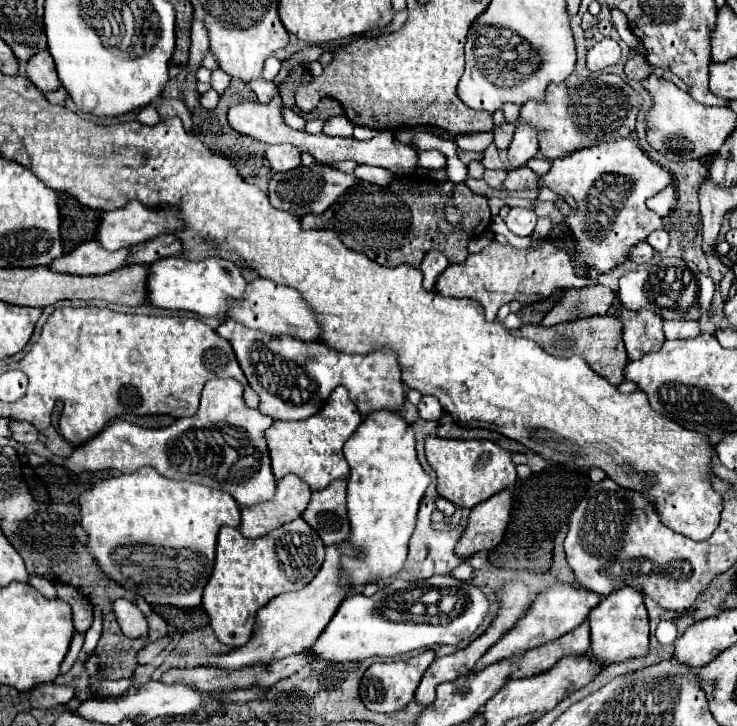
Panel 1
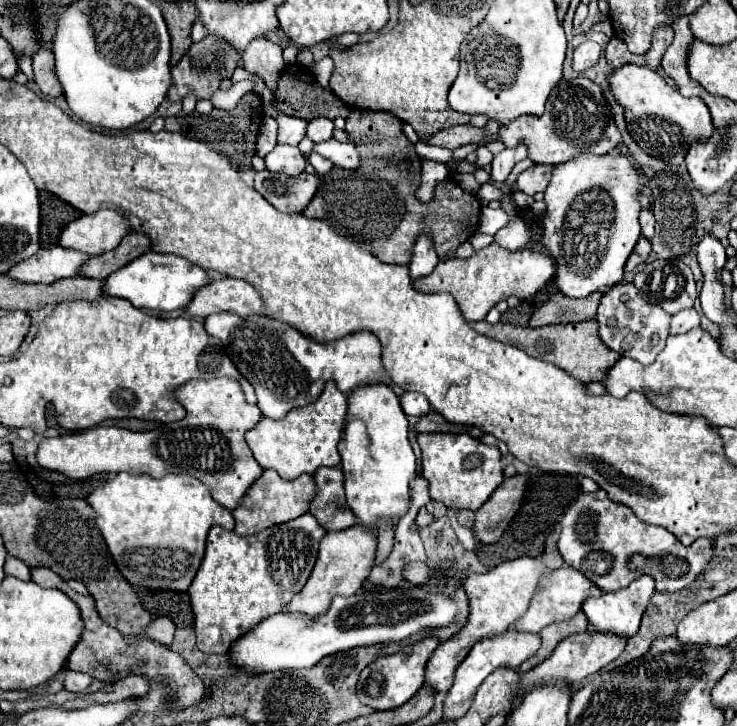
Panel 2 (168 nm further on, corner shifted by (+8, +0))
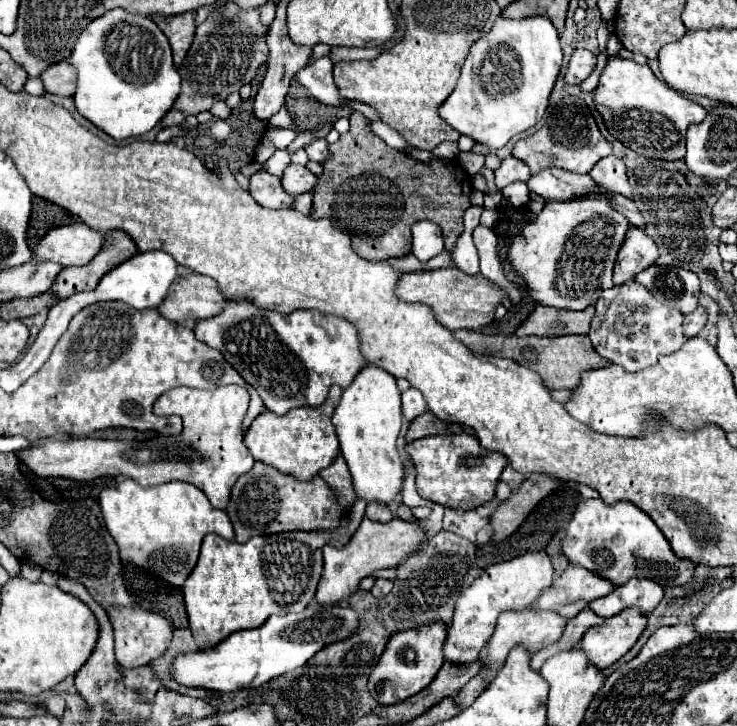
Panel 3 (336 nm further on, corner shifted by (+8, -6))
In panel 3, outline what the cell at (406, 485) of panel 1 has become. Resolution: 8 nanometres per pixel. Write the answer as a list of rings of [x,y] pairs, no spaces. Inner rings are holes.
[[[367,363],[343,391],[343,399],[333,413],[335,431],[339,437],[341,453],[349,465],[355,493],[365,501],[393,503],[403,485],[403,463],[397,453],[395,441],[401,431],[401,393],[395,377],[385,369]]]

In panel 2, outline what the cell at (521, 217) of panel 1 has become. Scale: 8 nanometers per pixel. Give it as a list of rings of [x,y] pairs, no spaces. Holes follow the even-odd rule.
[[[483,207],[481,219],[479,219],[479,231],[487,233],[487,235],[495,235],[499,229],[503,229],[505,225],[509,225],[509,221],[513,217],[517,217],[517,207],[513,207],[511,213],[505,213],[503,209]]]

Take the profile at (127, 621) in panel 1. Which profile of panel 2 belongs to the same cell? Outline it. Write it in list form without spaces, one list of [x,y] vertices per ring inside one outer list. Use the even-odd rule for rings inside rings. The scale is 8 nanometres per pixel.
[[[33,569],[33,581],[37,585],[41,585],[41,587],[63,591],[67,597],[71,597],[77,603],[77,607],[81,611],[83,633],[81,633],[81,639],[75,645],[75,649],[71,651],[69,661],[67,661],[67,667],[71,671],[87,673],[93,679],[99,679],[99,681],[105,681],[105,683],[107,681],[117,681],[117,679],[121,679],[125,675],[131,675],[131,673],[141,673],[141,675],[145,675],[149,679],[165,677],[169,687],[171,687],[171,691],[173,691],[173,695],[175,695],[175,701],[177,701],[177,705],[173,705],[173,709],[183,709],[183,707],[189,707],[189,705],[195,705],[195,703],[201,701],[201,697],[203,697],[203,683],[191,671],[191,667],[185,663],[185,659],[179,653],[175,653],[167,645],[155,643],[151,639],[139,639],[135,643],[125,641],[125,637],[121,635],[119,629],[109,627],[107,623],[101,621],[101,617],[95,611],[93,597],[85,597],[85,595],[75,593],[59,575],[55,575],[49,569]]]

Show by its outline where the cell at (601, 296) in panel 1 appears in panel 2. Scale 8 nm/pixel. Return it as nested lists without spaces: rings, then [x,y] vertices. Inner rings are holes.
[[[595,291],[583,299],[555,293],[533,313],[529,327],[543,327],[543,325],[551,325],[551,323],[577,323],[577,321],[593,319],[597,315],[597,305],[599,305],[601,297],[603,297],[603,293],[599,293],[599,291]]]

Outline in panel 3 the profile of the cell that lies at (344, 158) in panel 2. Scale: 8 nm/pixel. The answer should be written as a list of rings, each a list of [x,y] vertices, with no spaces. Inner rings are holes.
[[[315,139],[309,145],[305,145],[305,151],[307,151],[311,161],[321,163],[323,159],[327,159],[327,141],[325,139]]]

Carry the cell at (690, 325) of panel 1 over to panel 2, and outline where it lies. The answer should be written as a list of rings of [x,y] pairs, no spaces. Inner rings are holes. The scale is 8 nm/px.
[[[687,309],[687,311],[679,311],[677,315],[671,317],[669,333],[671,335],[681,335],[681,333],[687,333],[695,327],[699,327],[699,315],[697,315],[695,309]]]

